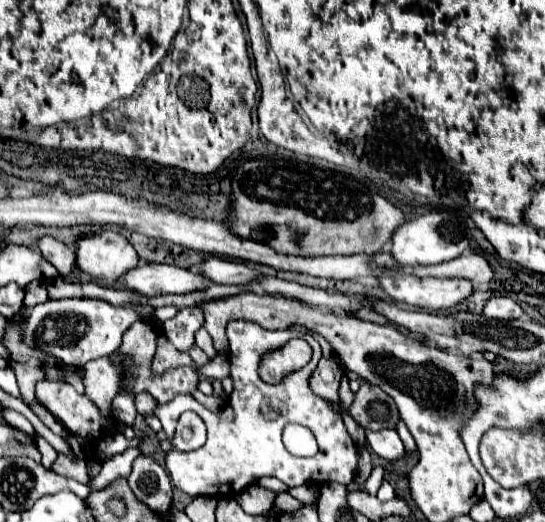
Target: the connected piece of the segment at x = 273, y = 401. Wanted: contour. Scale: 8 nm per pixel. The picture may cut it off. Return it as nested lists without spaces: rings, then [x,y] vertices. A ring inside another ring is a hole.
[[[247,320],[229,322],[227,338],[229,338],[229,364],[231,364],[229,376],[233,380],[233,392],[220,412],[211,412],[203,408],[191,394],[179,394],[171,402],[155,406],[155,416],[161,420],[167,438],[173,436],[181,412],[193,410],[207,424],[205,446],[201,446],[195,452],[173,450],[167,454],[167,470],[171,474],[173,486],[183,490],[191,498],[197,496],[221,498],[221,494],[223,496],[233,492],[239,494],[243,488],[255,484],[261,476],[279,478],[287,486],[325,484],[325,482],[339,482],[347,486],[356,476],[358,447],[347,434],[341,414],[337,414],[329,406],[329,402],[317,396],[309,386],[309,378],[321,358],[319,342],[311,334],[301,334],[291,328],[271,332]],[[291,338],[301,338],[311,344],[313,348],[311,362],[303,370],[289,374],[281,384],[275,386],[265,384],[257,372],[261,356],[285,344]],[[289,422],[301,424],[315,434],[319,452],[313,458],[297,458],[285,450],[281,442],[281,432]]]

